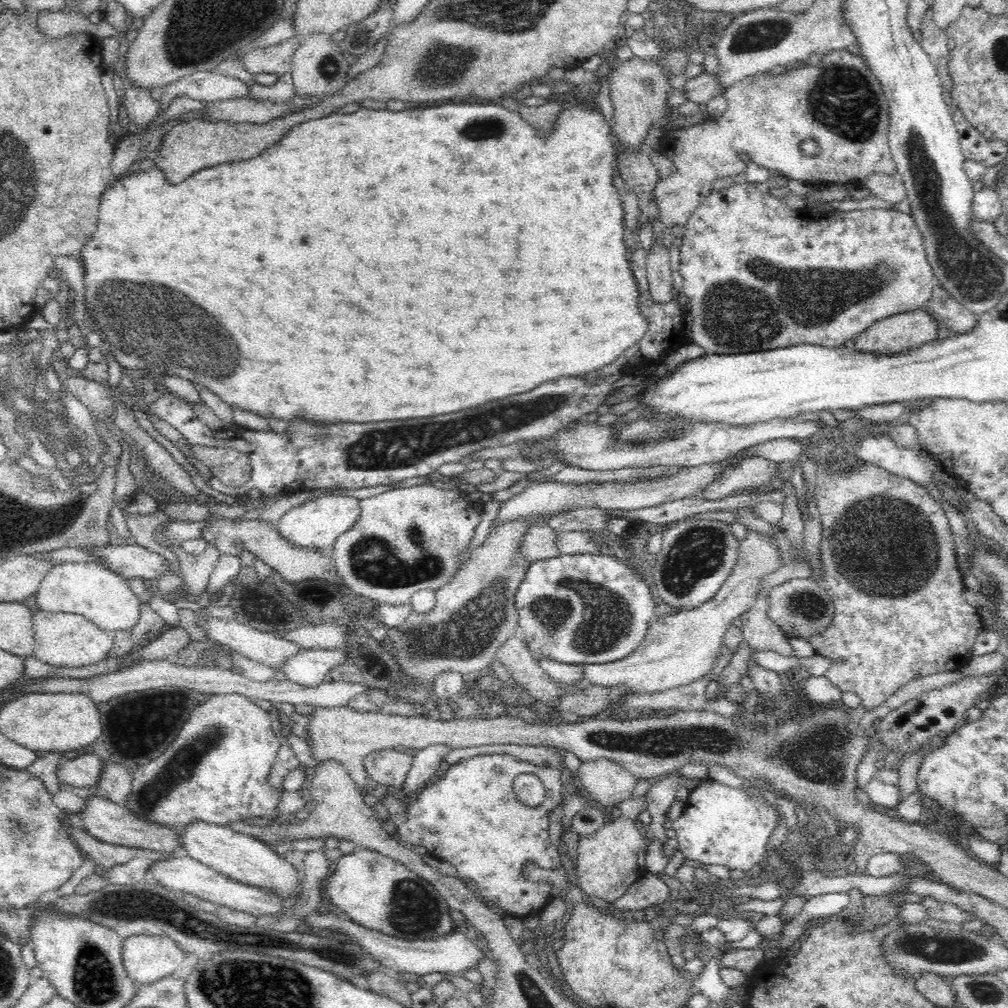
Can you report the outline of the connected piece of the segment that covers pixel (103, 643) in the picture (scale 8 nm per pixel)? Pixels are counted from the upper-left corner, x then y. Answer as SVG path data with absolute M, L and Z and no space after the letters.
M38 610L32 616L35 646L34 656L57 668L82 668L96 665L109 656L114 633L101 629L81 614Z

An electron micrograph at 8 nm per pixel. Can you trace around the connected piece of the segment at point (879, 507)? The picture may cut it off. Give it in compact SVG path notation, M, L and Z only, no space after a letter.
M866 463L853 465L851 470L830 471L824 466L819 466L816 474L815 502L817 510L821 515L822 537L819 543L821 563L825 577L818 581L820 587L826 589L826 593L834 601L834 620L832 624L818 636L812 636L808 642L813 646L816 654L833 660L834 664L825 672L829 681L843 692L854 692L862 699L861 706L867 710L872 710L886 702L902 686L930 674L938 672L952 672L960 670L968 660L974 642L982 636L982 624L976 612L977 607L966 602L964 591L967 590L958 570L956 544L954 534L950 529L950 522L946 517L946 512L936 500L933 500L926 488L916 484L909 478L890 474L886 470Z

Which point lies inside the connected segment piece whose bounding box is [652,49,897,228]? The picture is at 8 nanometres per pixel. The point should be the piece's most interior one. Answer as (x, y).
(838, 103)

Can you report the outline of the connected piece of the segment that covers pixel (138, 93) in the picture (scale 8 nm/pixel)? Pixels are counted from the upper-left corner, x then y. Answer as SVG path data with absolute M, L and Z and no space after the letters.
M126 85L123 104L126 106L129 122L143 129L161 112L159 102L152 98L149 89L139 86Z

